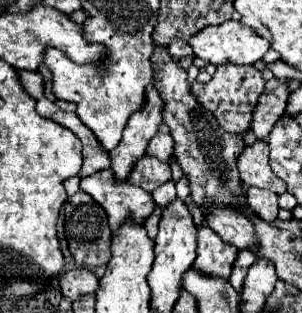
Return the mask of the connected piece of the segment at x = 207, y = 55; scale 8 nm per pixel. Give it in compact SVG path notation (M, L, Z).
M225 21L215 27L205 27L189 39L197 57L213 65L251 65L259 61L269 49L269 41L241 25L239 21Z

